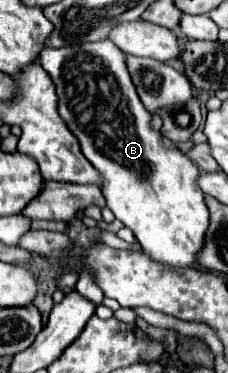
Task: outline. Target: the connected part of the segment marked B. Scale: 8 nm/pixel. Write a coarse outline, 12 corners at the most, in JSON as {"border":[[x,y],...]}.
{"border":[[112,40],[46,48],[60,116],[148,258],[196,268],[198,168]]}

